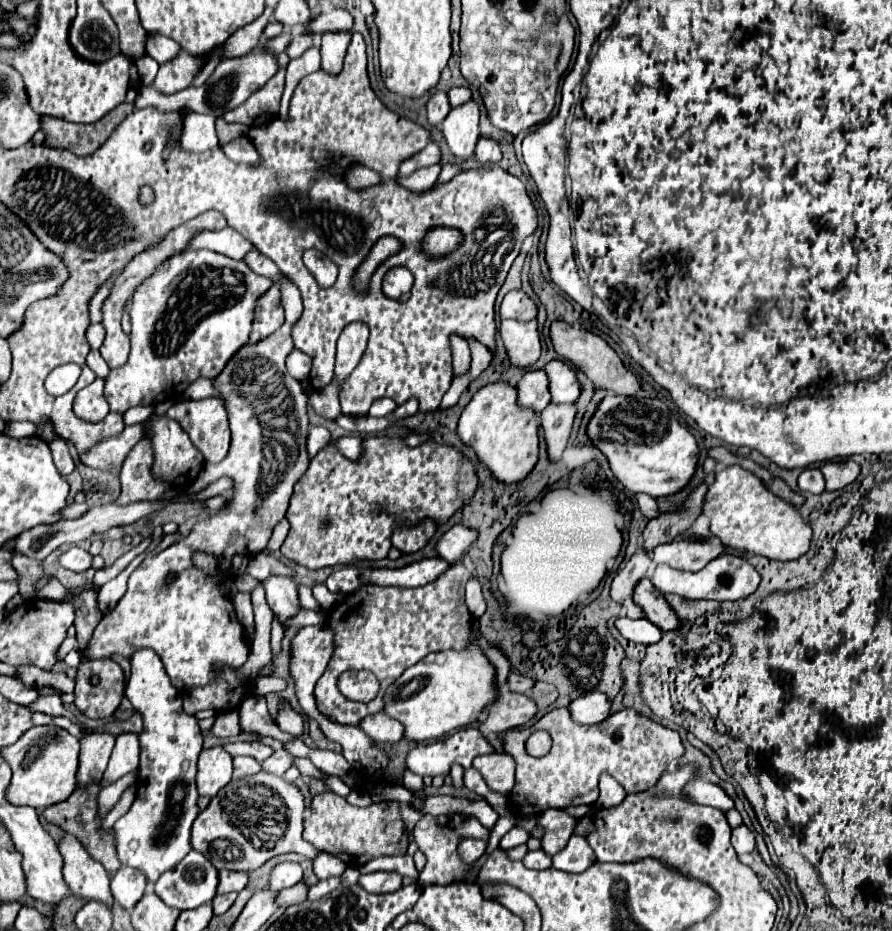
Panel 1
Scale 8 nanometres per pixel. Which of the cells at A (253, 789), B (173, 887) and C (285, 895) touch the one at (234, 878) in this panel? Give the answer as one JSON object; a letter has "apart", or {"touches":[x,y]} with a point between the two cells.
{"A":{"touches":[233,870]},"B":{"touches":[218,882]},"C":"apart"}

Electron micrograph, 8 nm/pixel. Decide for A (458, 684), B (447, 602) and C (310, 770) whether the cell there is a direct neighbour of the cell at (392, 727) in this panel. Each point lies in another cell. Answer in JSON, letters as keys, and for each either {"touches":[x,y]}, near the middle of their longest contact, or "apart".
{"A":{"touches":[397,720]},"B":{"touches":[368,715]},"C":"apart"}

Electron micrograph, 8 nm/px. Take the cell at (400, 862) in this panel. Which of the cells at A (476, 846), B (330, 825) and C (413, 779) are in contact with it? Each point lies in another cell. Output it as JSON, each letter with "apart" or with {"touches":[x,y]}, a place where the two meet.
{"A":"apart","B":{"touches":[382,856]},"C":"apart"}

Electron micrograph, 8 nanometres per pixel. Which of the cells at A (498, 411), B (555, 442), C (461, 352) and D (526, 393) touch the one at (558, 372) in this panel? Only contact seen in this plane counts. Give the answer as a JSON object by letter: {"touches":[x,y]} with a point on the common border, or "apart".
{"A":"apart","B":{"touches":[562,403]},"C":"apart","D":{"touches":[548,384]}}

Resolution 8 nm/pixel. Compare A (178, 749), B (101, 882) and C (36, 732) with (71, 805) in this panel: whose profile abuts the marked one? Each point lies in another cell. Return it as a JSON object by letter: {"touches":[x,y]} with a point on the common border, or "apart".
{"A":{"touches":[116,846]},"B":{"touches":[88,851]},"C":{"touches":[60,802]}}

